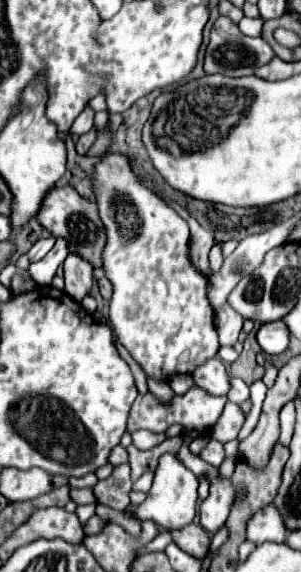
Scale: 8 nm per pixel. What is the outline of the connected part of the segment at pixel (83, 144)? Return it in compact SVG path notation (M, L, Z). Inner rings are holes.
M92 127L90 133L80 135L80 139L78 139L78 143L76 143L76 151L78 151L80 155L84 155L84 153L92 147L92 143L96 141L96 137L98 137L98 129L96 129L96 127Z

